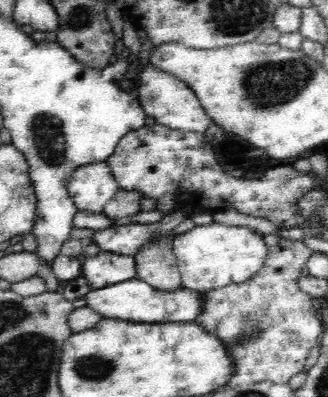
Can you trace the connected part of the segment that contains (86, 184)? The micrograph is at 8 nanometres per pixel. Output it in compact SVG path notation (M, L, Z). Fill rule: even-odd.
M106 160L77 167L70 176L67 191L78 210L101 213L120 190Z

